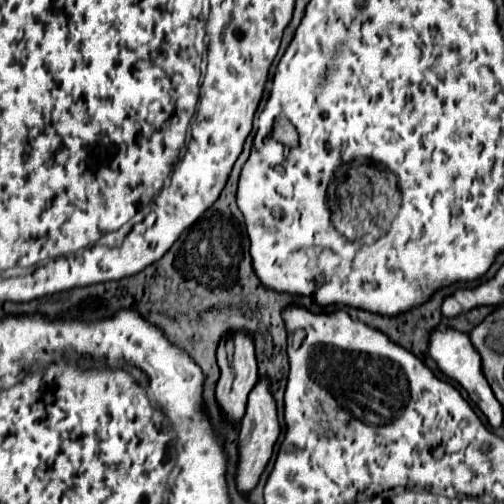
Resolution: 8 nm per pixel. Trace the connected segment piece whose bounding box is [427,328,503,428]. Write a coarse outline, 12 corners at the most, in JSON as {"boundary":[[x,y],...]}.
{"boundary":[[435,328],[427,354],[493,428],[503,422],[469,336]]}

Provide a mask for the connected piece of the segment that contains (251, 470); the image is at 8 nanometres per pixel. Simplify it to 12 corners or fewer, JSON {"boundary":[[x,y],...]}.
{"boundary":[[271,382],[249,394],[237,488],[251,492],[279,438]]}

